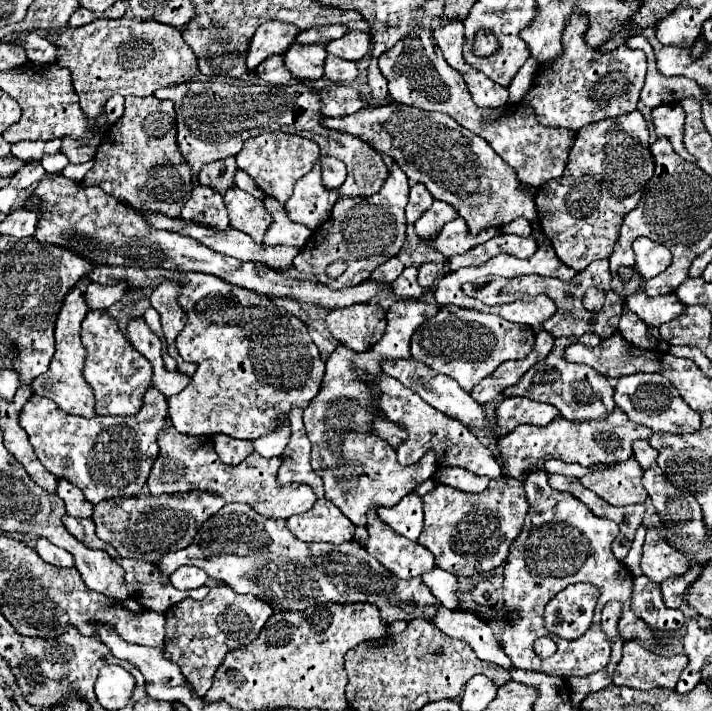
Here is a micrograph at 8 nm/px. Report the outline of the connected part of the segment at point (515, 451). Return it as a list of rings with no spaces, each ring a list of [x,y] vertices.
[[[615,408],[605,420],[591,420],[591,422],[571,422],[563,416],[555,418],[547,426],[533,426],[523,424],[517,426],[507,436],[499,438],[499,458],[503,460],[501,472],[503,476],[511,476],[517,480],[525,480],[527,474],[533,470],[539,470],[539,464],[549,458],[559,458],[563,462],[577,462],[581,466],[593,466],[593,464],[619,464],[633,456],[631,444],[635,440],[649,440],[651,430],[645,426],[639,426],[623,414],[623,410]]]

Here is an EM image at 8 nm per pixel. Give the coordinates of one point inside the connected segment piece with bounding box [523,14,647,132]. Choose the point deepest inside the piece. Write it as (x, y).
(583, 86)

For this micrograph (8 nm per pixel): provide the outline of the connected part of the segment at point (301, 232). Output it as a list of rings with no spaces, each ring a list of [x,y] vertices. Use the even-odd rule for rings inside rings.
[[[267,196],[263,202],[273,216],[271,230],[267,230],[263,244],[267,244],[267,246],[279,246],[279,244],[305,246],[307,240],[311,238],[311,232],[303,224],[295,224],[289,220],[289,216],[285,212],[285,204],[277,202],[271,196]]]

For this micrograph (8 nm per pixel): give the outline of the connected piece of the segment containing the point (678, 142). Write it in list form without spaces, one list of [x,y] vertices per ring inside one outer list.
[[[661,104],[651,110],[651,120],[655,126],[655,134],[659,138],[667,138],[673,150],[687,162],[695,162],[695,158],[685,150],[683,144],[683,124],[685,114],[679,104]]]

